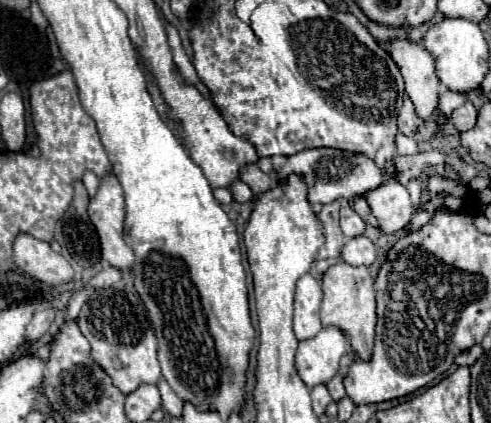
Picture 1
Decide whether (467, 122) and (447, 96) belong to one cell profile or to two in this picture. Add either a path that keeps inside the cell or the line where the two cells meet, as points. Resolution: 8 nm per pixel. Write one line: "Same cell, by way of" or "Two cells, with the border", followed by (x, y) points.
Two cells, with the border (447, 118), (451, 117), (453, 110), (456, 110), (457, 108), (459, 108), (459, 106), (462, 106), (466, 102)

